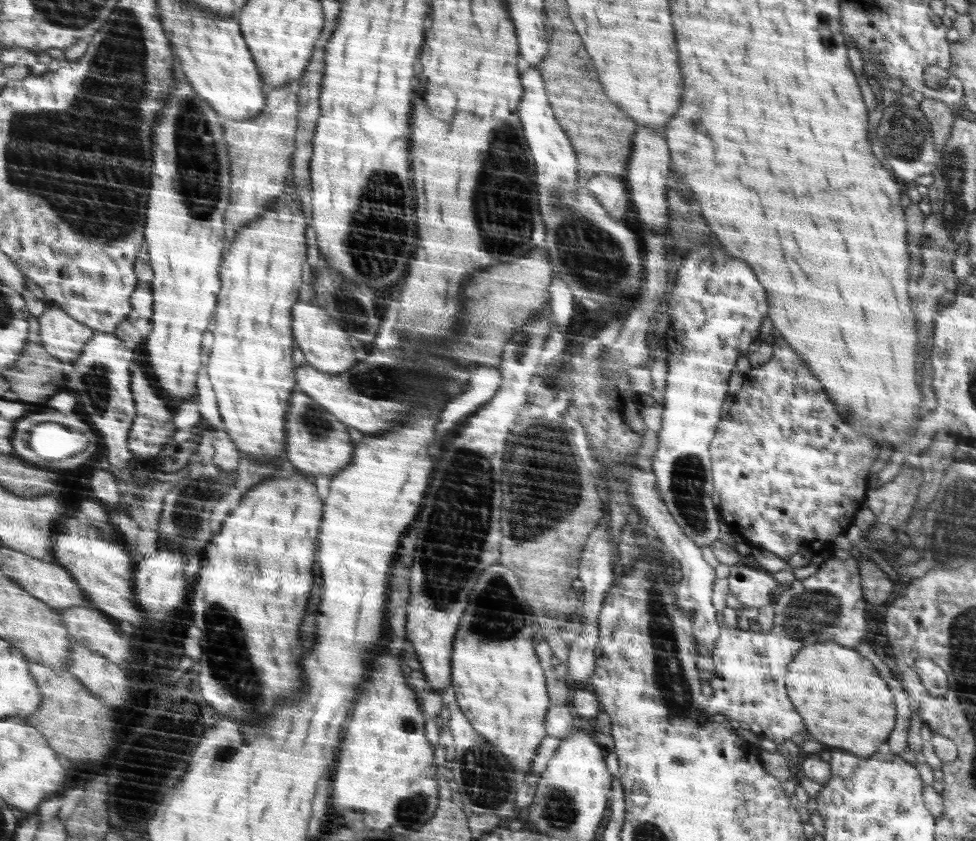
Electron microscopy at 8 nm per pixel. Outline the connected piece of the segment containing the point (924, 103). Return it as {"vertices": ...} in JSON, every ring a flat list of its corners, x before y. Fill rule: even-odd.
{"vertices":[[932,98,921,99,919,110,929,120,930,134,933,136,934,147,942,152,946,146,946,139,949,139,953,120,956,114,938,100]]}

